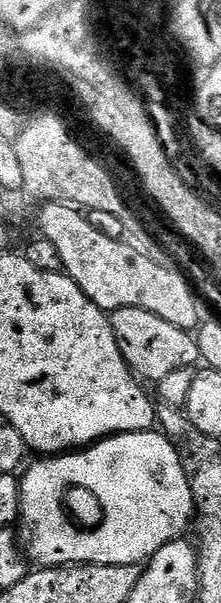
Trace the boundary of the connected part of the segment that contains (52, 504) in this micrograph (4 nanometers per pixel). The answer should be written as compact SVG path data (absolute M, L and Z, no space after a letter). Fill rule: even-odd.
M159 430L146 432L121 432L118 436L109 436L107 440L98 440L95 444L74 452L65 452L59 456L36 458L32 465L27 465L28 473L20 480L20 514L18 517L18 539L33 565L41 568L61 568L63 564L138 564L151 560L152 555L162 546L166 546L181 535L180 532L192 523L192 491L182 470L182 462L176 453L176 447Z

